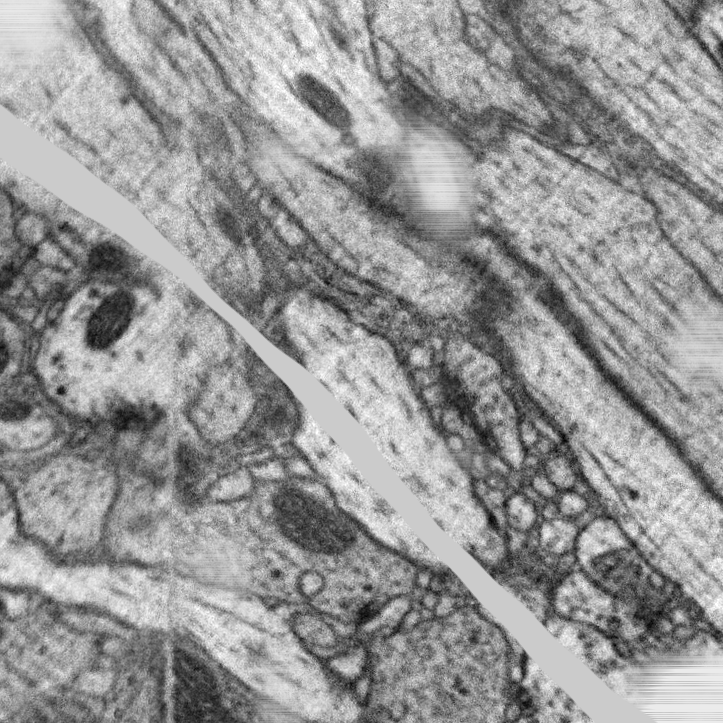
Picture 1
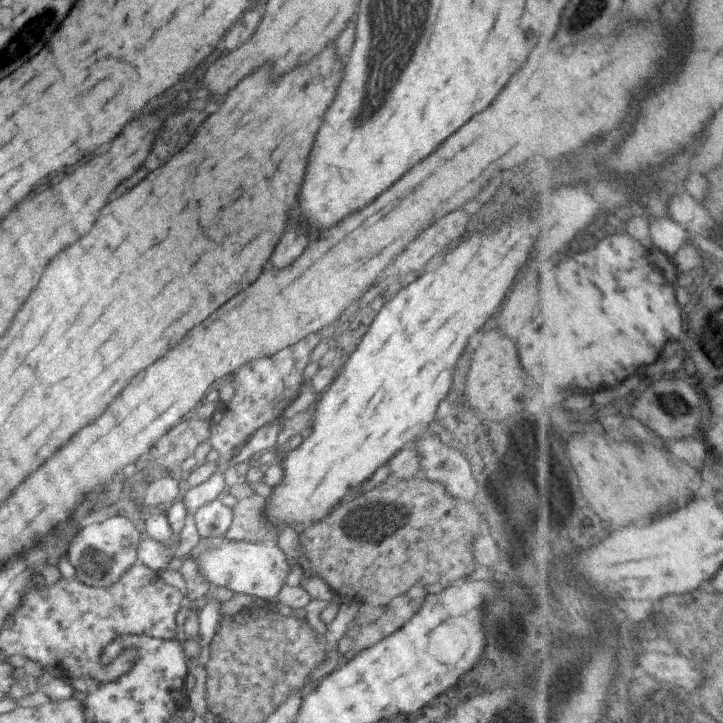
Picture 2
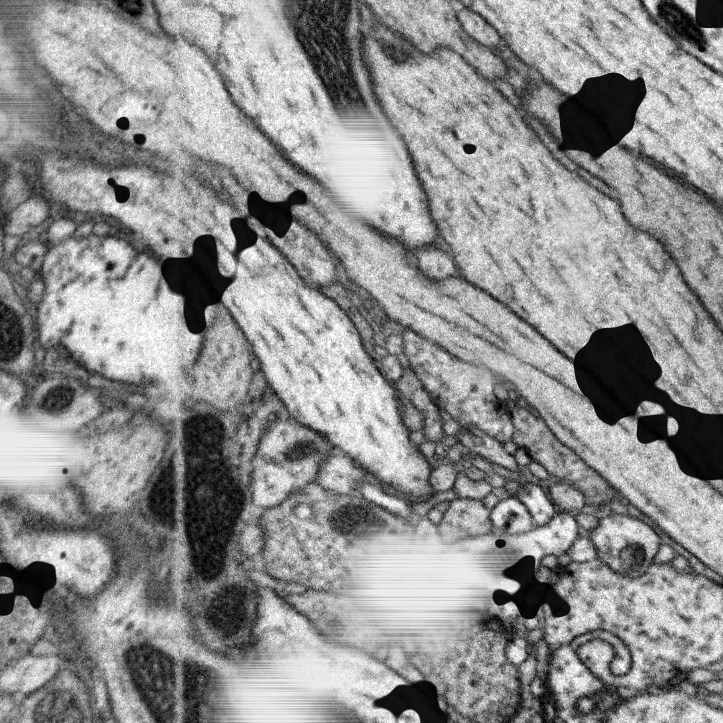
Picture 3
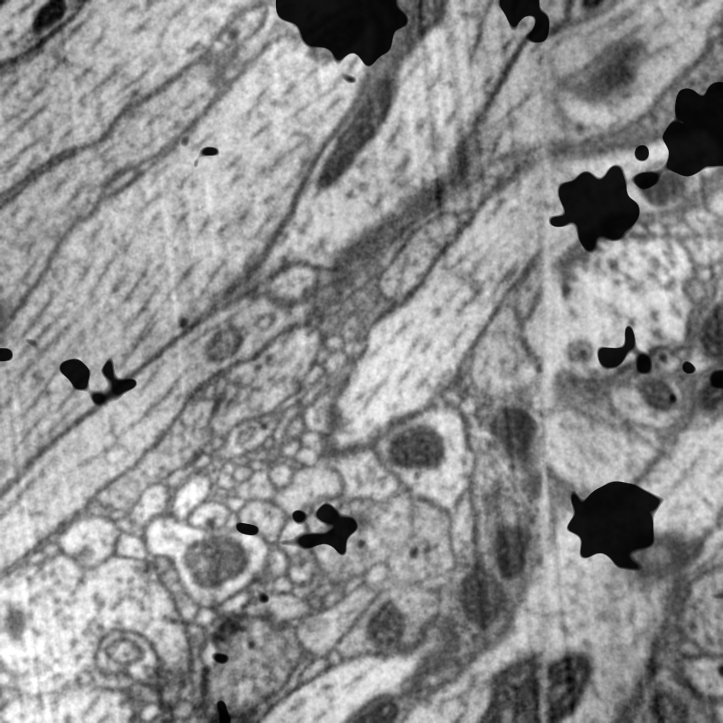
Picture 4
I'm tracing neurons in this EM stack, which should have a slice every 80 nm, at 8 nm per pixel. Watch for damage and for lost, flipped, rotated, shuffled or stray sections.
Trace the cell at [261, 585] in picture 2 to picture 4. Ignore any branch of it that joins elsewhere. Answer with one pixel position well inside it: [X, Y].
[214, 565]

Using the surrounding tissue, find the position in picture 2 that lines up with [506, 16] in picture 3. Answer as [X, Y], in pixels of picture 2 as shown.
[216, 16]

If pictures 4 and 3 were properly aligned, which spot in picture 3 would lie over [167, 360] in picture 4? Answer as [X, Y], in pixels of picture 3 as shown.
[555, 360]

